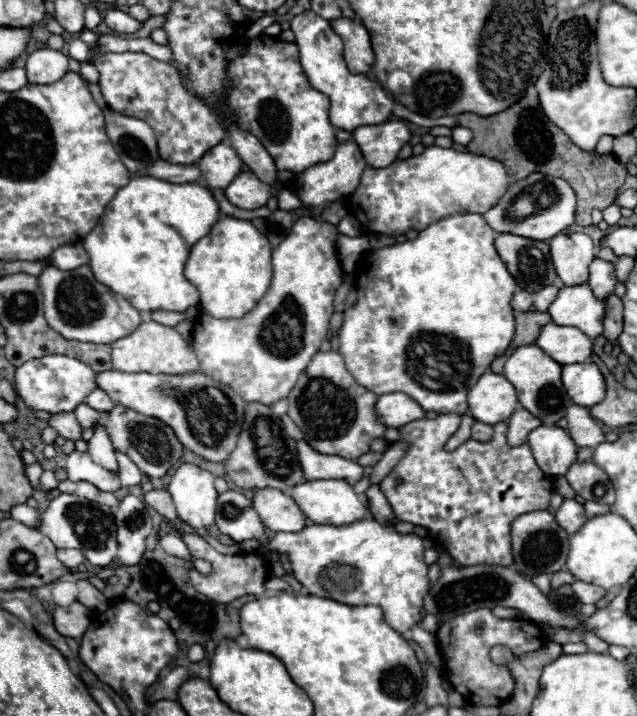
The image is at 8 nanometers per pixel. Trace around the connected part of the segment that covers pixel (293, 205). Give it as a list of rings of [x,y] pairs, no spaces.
[[[281,189],[277,194],[278,207],[282,210],[292,211],[303,207],[303,203],[298,198],[298,195],[288,189]]]

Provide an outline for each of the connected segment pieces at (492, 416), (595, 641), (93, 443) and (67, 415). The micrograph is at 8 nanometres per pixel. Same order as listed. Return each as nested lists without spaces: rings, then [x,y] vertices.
[[[484,372],[468,392],[470,414],[484,424],[498,424],[512,416],[518,408],[518,396],[502,374]]]
[[[584,632],[584,642],[590,652],[608,652],[608,644],[594,632]]]
[[[96,422],[94,424],[94,434],[88,440],[88,452],[92,456],[92,460],[100,466],[104,466],[106,470],[116,472],[118,470],[118,462],[116,462],[116,454],[114,454],[114,446],[108,438],[108,434],[104,432],[104,428]]]
[[[60,412],[60,414],[52,414],[48,424],[66,440],[80,440],[82,438],[82,428],[74,416],[74,412]]]

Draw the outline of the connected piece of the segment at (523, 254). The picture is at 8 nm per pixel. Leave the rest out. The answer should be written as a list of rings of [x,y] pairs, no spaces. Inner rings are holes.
[[[504,232],[496,236],[494,246],[520,288],[538,292],[540,288],[556,282],[548,242]]]

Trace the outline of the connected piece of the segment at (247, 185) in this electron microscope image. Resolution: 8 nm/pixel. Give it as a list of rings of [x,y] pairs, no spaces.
[[[240,172],[234,182],[224,190],[226,198],[244,210],[256,210],[266,206],[272,196],[272,186],[264,184],[254,172]]]

